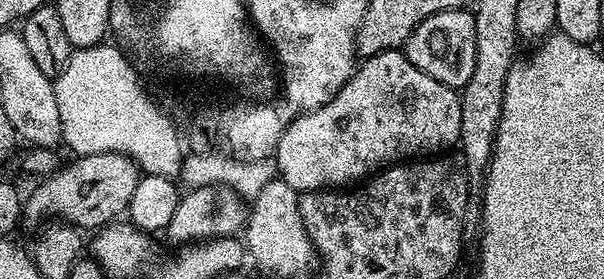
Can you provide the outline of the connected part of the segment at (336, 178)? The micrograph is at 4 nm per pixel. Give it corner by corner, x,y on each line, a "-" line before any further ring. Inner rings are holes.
377,50
374,51
375,54
370,60
365,60
362,64
360,61
359,67
354,71
353,75
349,77
348,82
343,85
326,104
310,112
302,112
301,115
296,116
291,121
287,126
287,130
283,130
283,134
277,143
275,157
277,159
277,176
283,182
287,182
287,186
291,186
299,194
302,192
337,190
342,186
353,186
398,162
405,162
410,158
417,158
409,156
417,156
420,152
437,152
440,148
451,147
452,144
454,147
454,145
460,141
461,97
458,89
443,86
443,82
435,82
435,78
431,78
431,74
423,74
423,70
416,68
416,66
406,58
404,51
393,51
394,50

